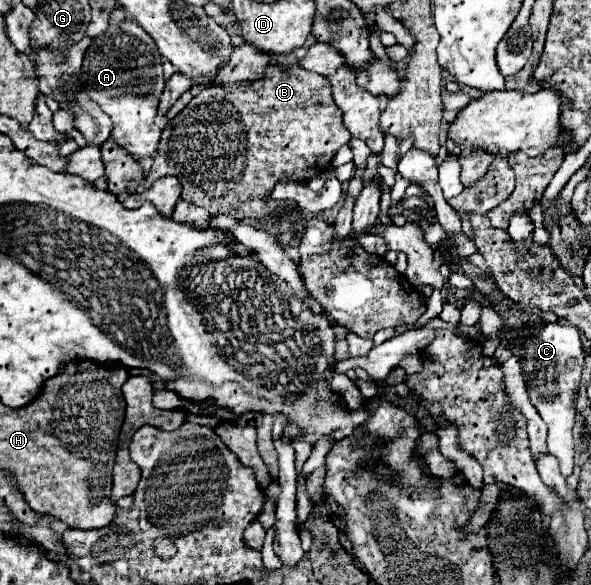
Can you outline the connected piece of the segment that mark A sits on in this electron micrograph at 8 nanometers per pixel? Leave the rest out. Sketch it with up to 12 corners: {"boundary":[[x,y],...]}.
{"boundary":[[136,22],[108,26],[80,80],[110,138],[152,156],[162,56]]}

